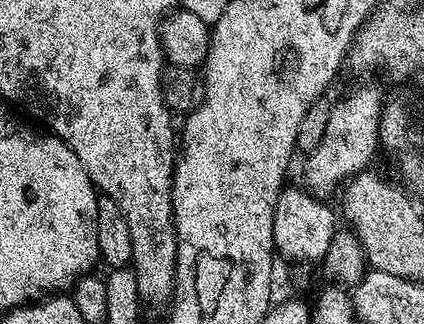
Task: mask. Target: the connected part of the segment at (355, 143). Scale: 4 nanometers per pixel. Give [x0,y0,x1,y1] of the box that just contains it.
[302,84,384,198]

